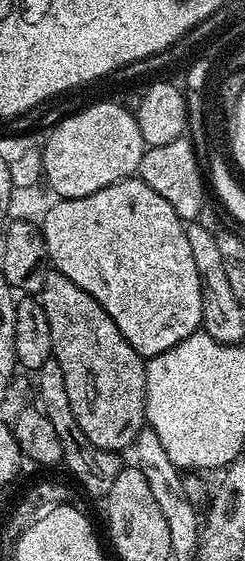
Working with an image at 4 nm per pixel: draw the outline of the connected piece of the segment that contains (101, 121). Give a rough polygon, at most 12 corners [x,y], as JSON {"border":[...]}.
{"border":[[122,104],[66,116],[40,148],[55,197],[131,179],[148,145]]}

